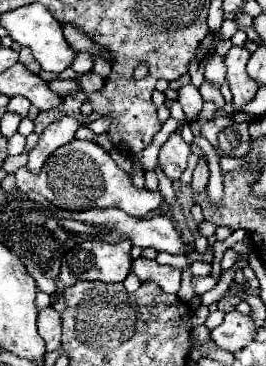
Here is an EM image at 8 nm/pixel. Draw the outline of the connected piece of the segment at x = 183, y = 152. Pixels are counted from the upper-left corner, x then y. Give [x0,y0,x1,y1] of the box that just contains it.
[159,131,191,181]

